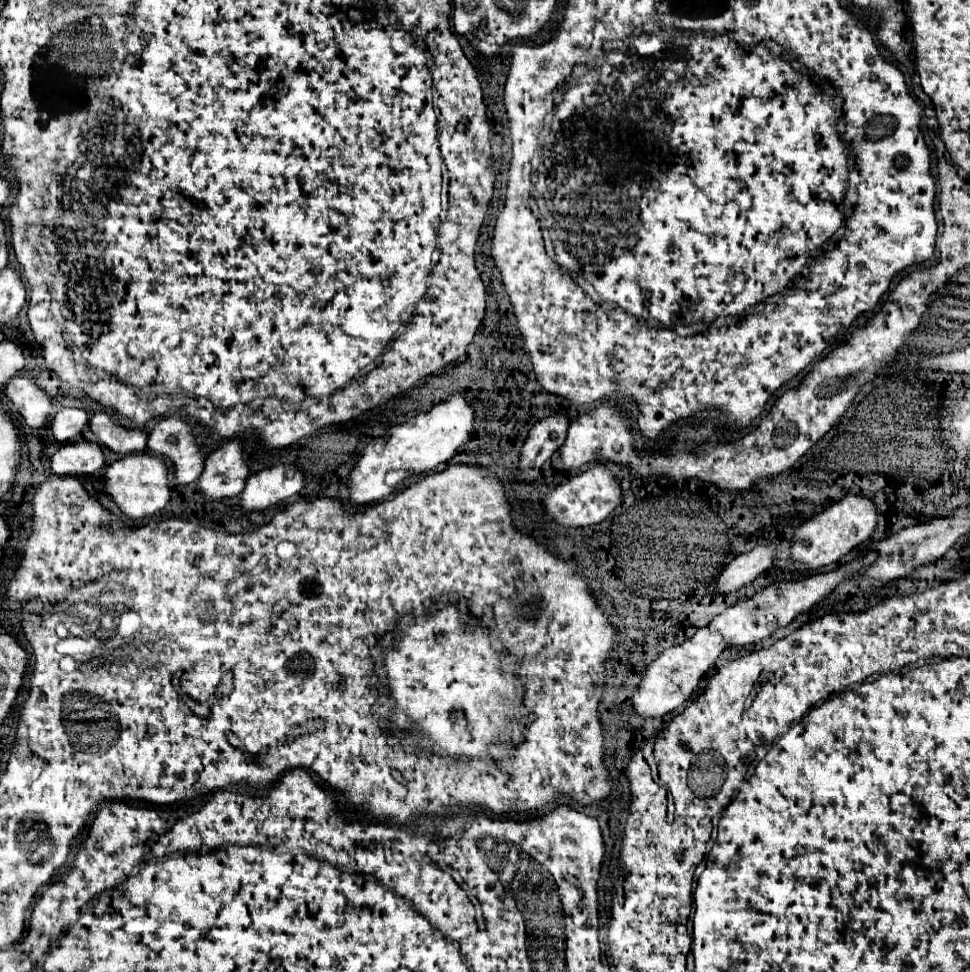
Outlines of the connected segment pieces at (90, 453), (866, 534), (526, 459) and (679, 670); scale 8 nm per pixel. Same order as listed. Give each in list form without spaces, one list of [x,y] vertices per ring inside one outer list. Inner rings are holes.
[[[89,440],[63,444],[51,458],[51,468],[55,474],[95,474],[103,466],[103,448]]]
[[[847,494],[843,500],[831,504],[821,514],[813,516],[811,520],[807,520],[803,526],[797,528],[789,556],[791,562],[795,564],[795,570],[799,572],[819,570],[827,564],[837,562],[839,558],[843,558],[845,554],[849,554],[851,550],[855,550],[857,546],[861,546],[871,538],[871,534],[877,528],[877,520],[879,520],[879,510],[873,500],[859,494]]]
[[[553,414],[547,418],[541,418],[529,432],[529,438],[521,452],[521,482],[531,482],[539,476],[539,468],[545,460],[551,458],[555,450],[559,450],[565,442],[569,428],[569,418],[565,414]]]
[[[701,628],[685,644],[679,644],[679,646],[665,650],[655,662],[649,664],[645,678],[641,680],[639,690],[633,696],[633,706],[635,706],[637,714],[641,714],[641,716],[665,716],[667,712],[673,712],[675,708],[689,702],[689,698],[697,692],[701,678],[707,674],[707,670],[715,664],[715,660],[727,648],[729,646],[725,646],[725,640],[721,638],[721,634],[713,634],[711,630]]]

